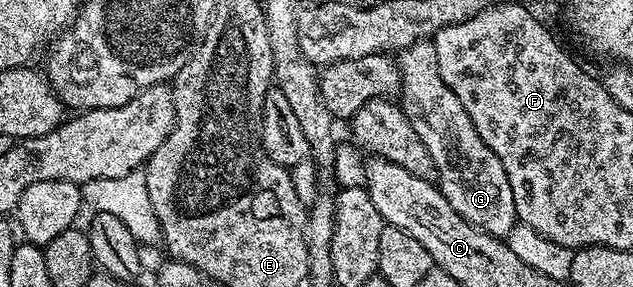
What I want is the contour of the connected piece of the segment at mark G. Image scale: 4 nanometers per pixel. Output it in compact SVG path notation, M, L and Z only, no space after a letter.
M418 40L410 44L398 53L397 65L403 96L401 107L413 130L417 130L417 138L421 138L421 142L425 142L425 150L429 150L434 175L439 175L439 192L445 194L449 206L453 206L453 210L457 210L465 222L477 226L490 236L505 238L517 223L513 186L509 186L509 178L497 154L485 146L469 114L465 114L461 98L457 98L457 94L445 86L437 70L434 43Z

